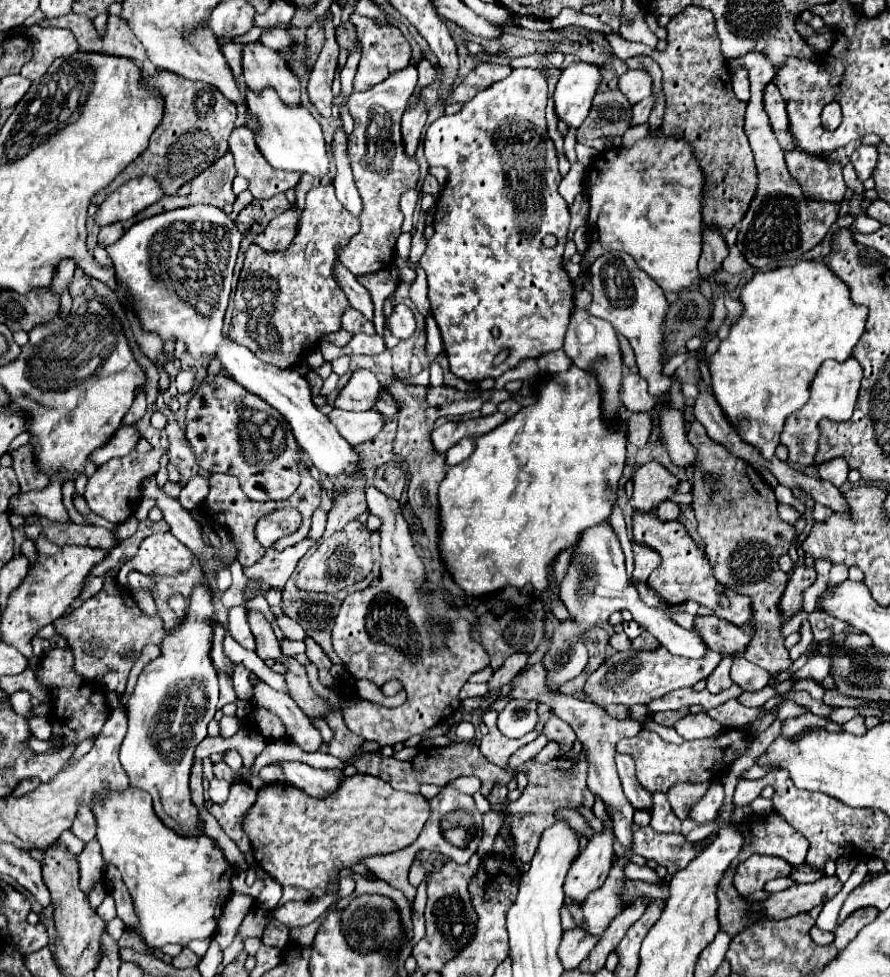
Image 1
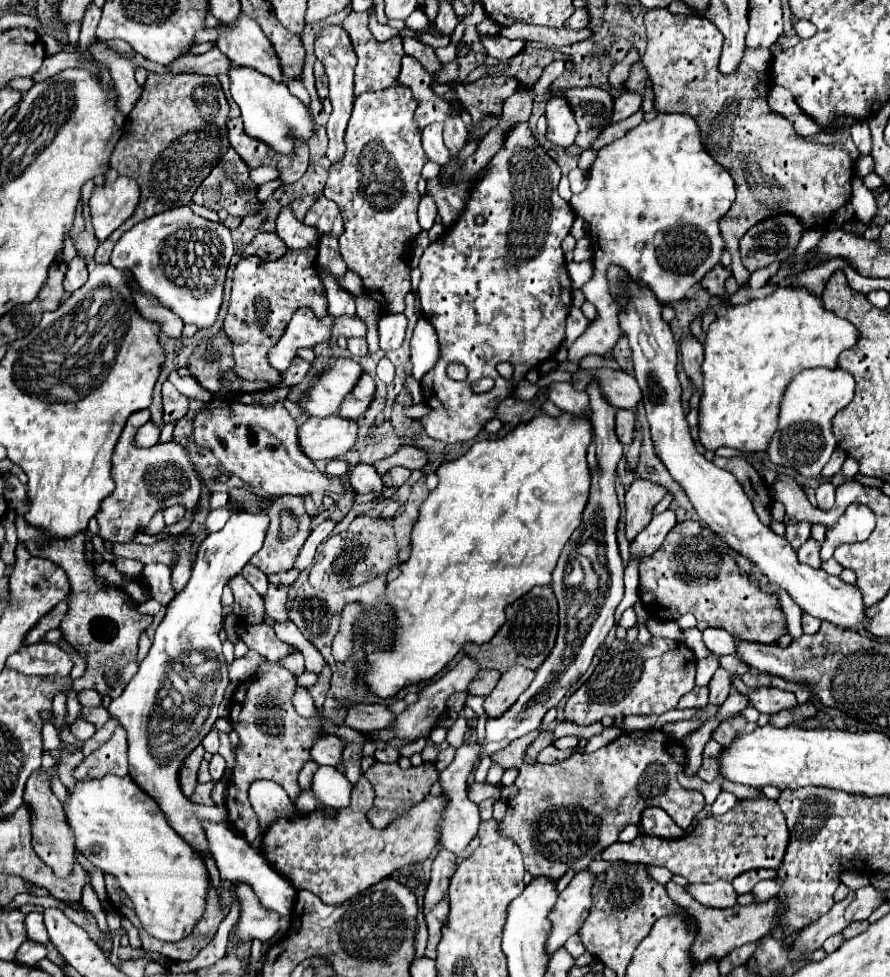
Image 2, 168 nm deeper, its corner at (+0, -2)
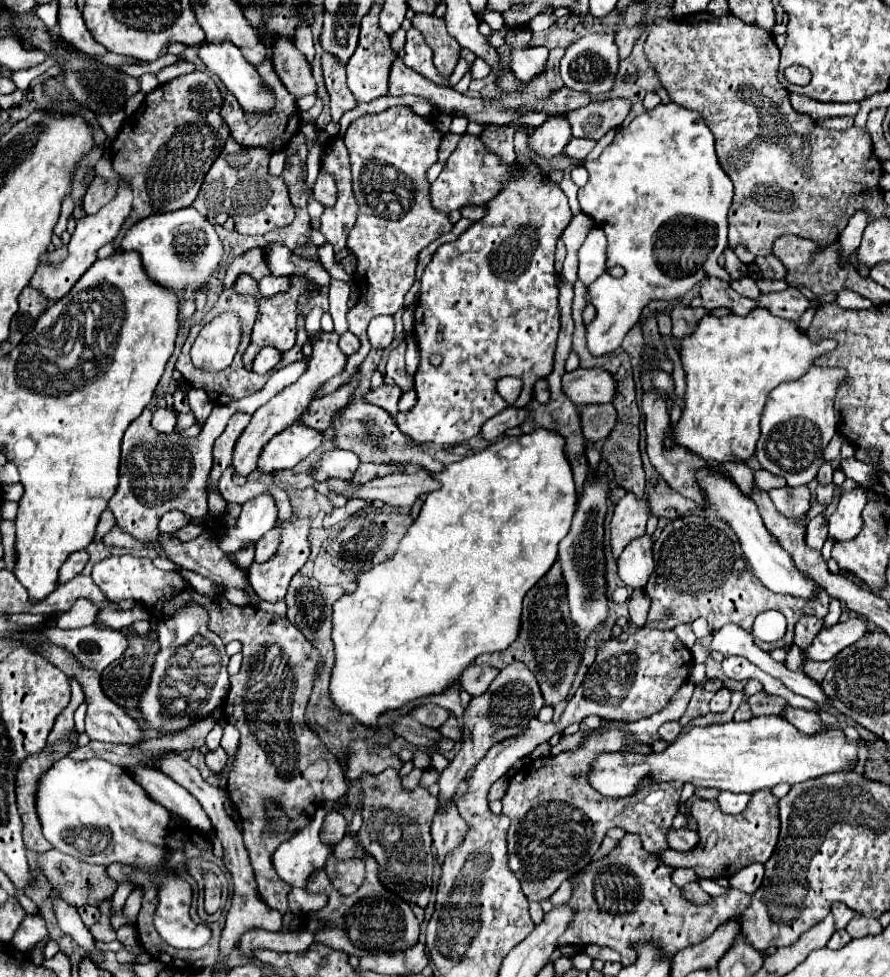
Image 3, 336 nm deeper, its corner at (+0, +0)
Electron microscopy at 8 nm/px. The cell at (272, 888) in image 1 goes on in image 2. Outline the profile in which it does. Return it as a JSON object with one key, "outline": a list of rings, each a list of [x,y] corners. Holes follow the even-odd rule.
{"outline":[[[203,823],[205,829],[205,837],[209,843],[209,851],[213,853],[215,861],[217,861],[217,869],[221,879],[229,879],[229,881],[243,881],[243,883],[251,883],[251,887],[255,887],[255,893],[259,895],[259,901],[263,903],[263,907],[271,909],[271,911],[279,911],[279,915],[289,915],[293,901],[295,901],[295,887],[283,877],[279,875],[269,861],[259,855],[253,847],[249,847],[249,843],[235,831],[229,827],[229,823]]]}

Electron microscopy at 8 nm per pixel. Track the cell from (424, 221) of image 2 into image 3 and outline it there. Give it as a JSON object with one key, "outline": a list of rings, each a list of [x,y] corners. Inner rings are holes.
{"outline":[[[463,133],[457,149],[449,155],[445,169],[439,173],[437,181],[433,181],[429,187],[431,205],[433,209],[439,209],[439,213],[449,213],[461,209],[463,205],[483,205],[493,195],[499,193],[499,187],[507,179],[507,173],[511,169],[513,165],[505,165],[499,157],[487,153],[483,143],[475,135]]]}

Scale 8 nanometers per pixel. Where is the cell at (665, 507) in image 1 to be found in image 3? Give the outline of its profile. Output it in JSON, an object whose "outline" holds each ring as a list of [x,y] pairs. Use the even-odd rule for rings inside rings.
{"outline":[[[643,535],[631,541],[617,559],[619,577],[627,587],[643,589],[653,569],[653,537]]]}

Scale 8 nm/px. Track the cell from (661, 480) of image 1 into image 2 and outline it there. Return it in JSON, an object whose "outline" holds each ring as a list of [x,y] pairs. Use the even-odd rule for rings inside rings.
{"outline":[[[635,479],[625,493],[625,535],[635,539],[635,535],[649,525],[653,517],[653,507],[663,499],[667,491],[647,479]]]}

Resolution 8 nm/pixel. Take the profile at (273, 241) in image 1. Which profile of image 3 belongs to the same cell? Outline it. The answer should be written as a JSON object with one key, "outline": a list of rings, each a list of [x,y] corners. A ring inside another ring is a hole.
{"outline":[[[263,247],[249,249],[233,259],[233,263],[227,269],[225,287],[231,287],[233,281],[237,279],[237,275],[241,275],[241,273],[247,273],[257,281],[259,281],[259,277],[267,275],[267,261],[263,261]]]}

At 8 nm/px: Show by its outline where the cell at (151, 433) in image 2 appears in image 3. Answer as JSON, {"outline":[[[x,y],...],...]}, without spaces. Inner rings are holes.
{"outline":[[[157,409],[153,413],[151,427],[157,433],[171,433],[171,431],[175,431],[175,419],[177,419],[177,415],[173,411],[169,411],[169,409]]]}

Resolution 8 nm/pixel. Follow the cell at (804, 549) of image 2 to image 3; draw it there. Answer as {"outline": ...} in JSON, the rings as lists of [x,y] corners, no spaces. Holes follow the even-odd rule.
{"outline":[[[817,515],[815,519],[811,519],[807,523],[805,541],[807,541],[807,547],[811,547],[815,551],[821,551],[821,547],[825,545],[825,541],[827,541],[827,521],[821,515]]]}

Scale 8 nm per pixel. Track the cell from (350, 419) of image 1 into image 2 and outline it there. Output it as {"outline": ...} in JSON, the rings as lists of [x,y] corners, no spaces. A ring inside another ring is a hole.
{"outline":[[[331,415],[327,419],[307,419],[297,429],[301,451],[311,459],[335,459],[347,453],[357,439],[357,423]]]}

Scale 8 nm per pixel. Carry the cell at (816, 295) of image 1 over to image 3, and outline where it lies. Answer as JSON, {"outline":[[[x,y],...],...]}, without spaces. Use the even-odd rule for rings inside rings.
{"outline":[[[757,307],[745,317],[725,315],[713,317],[705,315],[695,333],[681,341],[681,363],[687,373],[687,391],[685,391],[685,411],[681,421],[673,429],[675,443],[691,449],[703,459],[713,461],[749,461],[755,453],[755,445],[759,441],[759,421],[767,403],[769,393],[783,381],[793,381],[803,377],[809,367],[813,367],[815,357],[833,351],[837,341],[821,339],[811,341],[807,333],[803,333],[797,323],[775,317],[765,307]]]}

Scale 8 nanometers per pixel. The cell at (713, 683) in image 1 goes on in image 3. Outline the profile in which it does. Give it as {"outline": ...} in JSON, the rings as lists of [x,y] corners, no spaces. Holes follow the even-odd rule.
{"outline":[[[725,687],[725,689],[719,689],[713,699],[711,699],[711,711],[713,713],[721,713],[729,707],[729,701],[731,701],[731,691]]]}

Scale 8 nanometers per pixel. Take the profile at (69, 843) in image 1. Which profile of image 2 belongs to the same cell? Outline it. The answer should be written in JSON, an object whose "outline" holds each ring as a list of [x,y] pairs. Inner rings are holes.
{"outline":[[[86,883],[82,893],[81,903],[85,909],[93,914],[97,921],[98,928],[104,932],[110,932],[107,925],[106,915],[102,912],[102,904],[99,901],[91,883]]]}

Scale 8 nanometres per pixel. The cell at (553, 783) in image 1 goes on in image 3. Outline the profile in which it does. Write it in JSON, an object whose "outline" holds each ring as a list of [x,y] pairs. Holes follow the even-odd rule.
{"outline":[[[609,731],[593,737],[589,735],[575,751],[529,761],[529,769],[525,769],[525,779],[521,779],[519,783],[511,783],[513,795],[505,795],[501,799],[503,813],[511,819],[507,835],[509,867],[519,877],[521,889],[529,897],[529,901],[541,901],[553,895],[559,889],[561,881],[585,869],[611,827],[621,827],[627,833],[639,835],[643,847],[649,853],[661,853],[667,849],[665,833],[671,827],[673,817],[679,813],[681,787],[671,783],[669,787],[665,787],[667,793],[663,793],[663,785],[643,785],[639,793],[615,799],[603,797],[587,781],[587,773],[591,773],[591,761],[595,761],[595,753],[647,755],[653,751],[651,745],[621,743],[625,735],[627,733],[623,731]]]}

